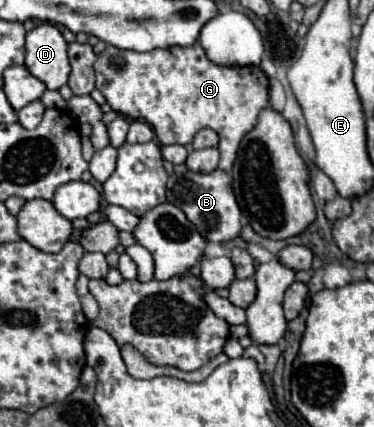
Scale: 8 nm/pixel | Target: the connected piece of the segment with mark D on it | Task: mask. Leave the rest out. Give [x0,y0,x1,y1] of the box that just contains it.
[25,23,71,89]

